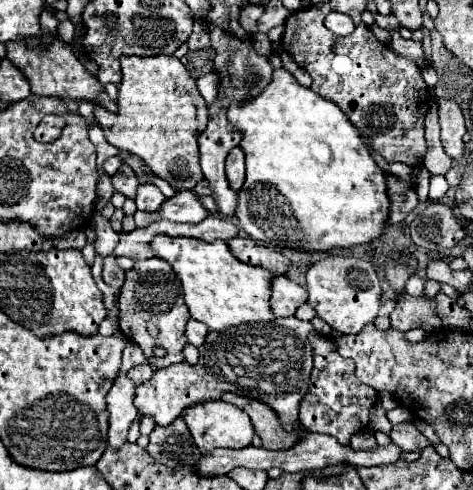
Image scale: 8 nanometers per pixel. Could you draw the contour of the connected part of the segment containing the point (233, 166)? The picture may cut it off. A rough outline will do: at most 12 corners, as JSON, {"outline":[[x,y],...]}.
{"outline":[[235,146],[225,162],[229,186],[239,190],[245,180],[243,150]]}

